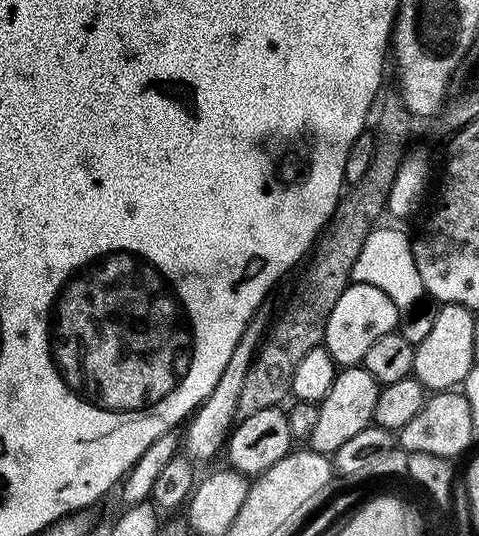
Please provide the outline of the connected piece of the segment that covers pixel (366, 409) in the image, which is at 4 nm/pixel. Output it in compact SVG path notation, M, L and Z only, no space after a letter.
M344 366L337 371L330 390L318 401L318 420L314 424L307 443L311 451L334 454L350 438L366 430L375 421L374 406L378 406L381 384L362 366Z

